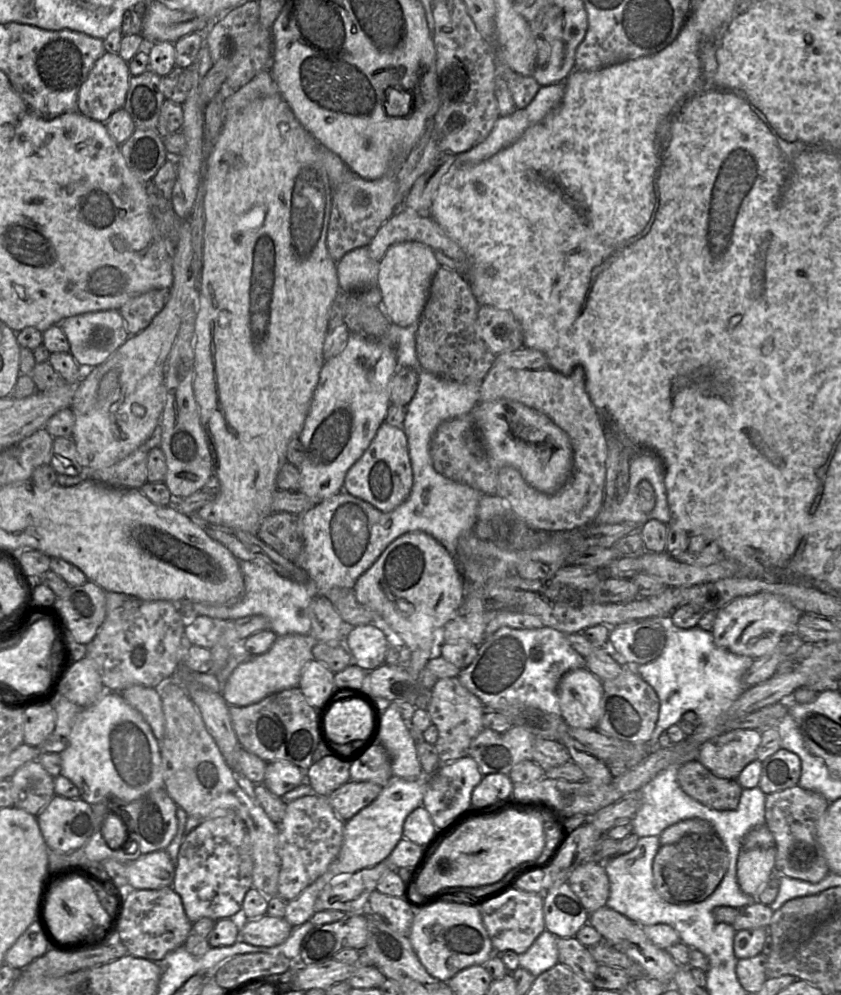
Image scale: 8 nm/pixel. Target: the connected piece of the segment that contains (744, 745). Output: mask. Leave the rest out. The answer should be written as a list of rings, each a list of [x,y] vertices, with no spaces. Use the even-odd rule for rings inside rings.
[[[735,729],[724,732],[700,747],[697,760],[718,777],[737,779],[741,771],[757,759],[757,749],[761,739],[761,732],[753,729]]]

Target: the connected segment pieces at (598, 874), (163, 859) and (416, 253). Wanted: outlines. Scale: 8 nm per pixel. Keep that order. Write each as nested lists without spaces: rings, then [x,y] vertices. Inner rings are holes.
[[[583,862],[571,873],[567,883],[580,898],[589,915],[606,906],[610,883],[604,863]]]
[[[166,851],[144,854],[125,865],[130,889],[157,890],[172,887],[176,867]]]
[[[404,241],[389,247],[380,260],[377,286],[382,294],[382,308],[392,323],[406,327],[419,322],[439,267],[433,251],[420,242]]]

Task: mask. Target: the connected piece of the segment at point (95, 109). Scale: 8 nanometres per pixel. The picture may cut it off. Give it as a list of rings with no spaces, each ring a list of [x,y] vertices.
[[[105,52],[79,89],[77,111],[106,123],[113,112],[123,108],[130,77],[128,62],[118,53]]]

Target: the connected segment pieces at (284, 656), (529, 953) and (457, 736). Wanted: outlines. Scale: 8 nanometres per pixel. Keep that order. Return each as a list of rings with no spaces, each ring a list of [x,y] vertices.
[[[287,634],[278,636],[264,654],[251,656],[239,664],[222,686],[222,696],[229,706],[245,707],[261,701],[266,696],[298,687],[301,672],[312,657],[315,640],[310,635]]]
[[[544,930],[530,946],[519,955],[519,966],[537,977],[559,963],[557,937]]]
[[[457,677],[441,678],[431,689],[431,699],[426,709],[438,730],[434,746],[441,764],[467,756],[472,740],[484,729],[482,718],[486,708],[480,699],[468,691]]]

